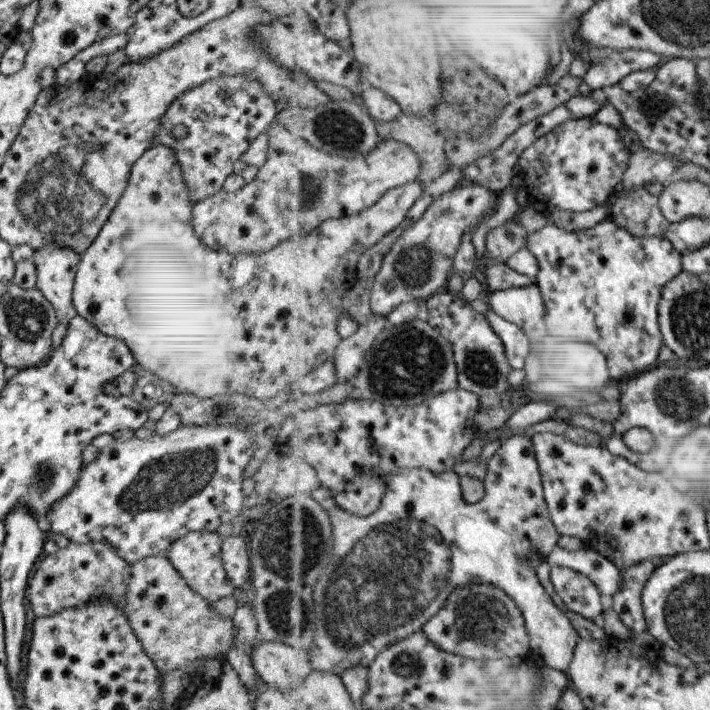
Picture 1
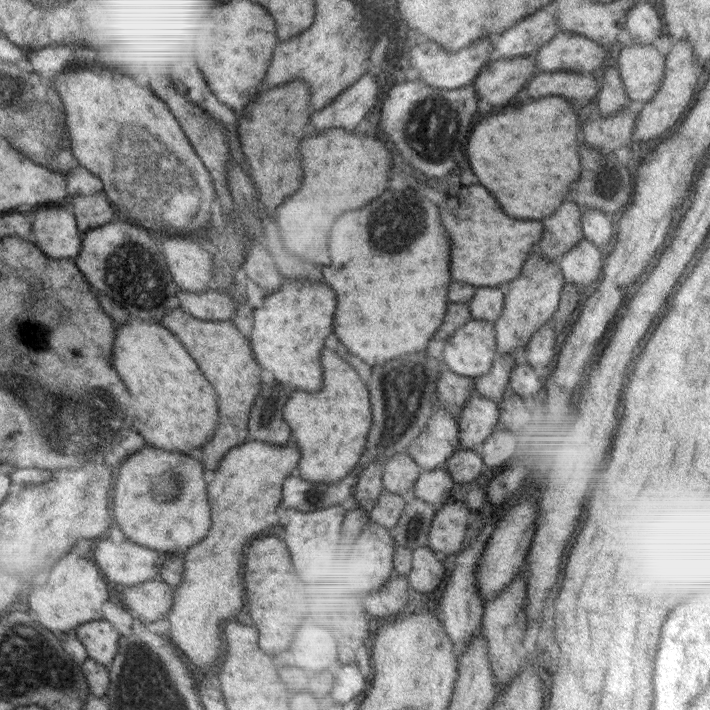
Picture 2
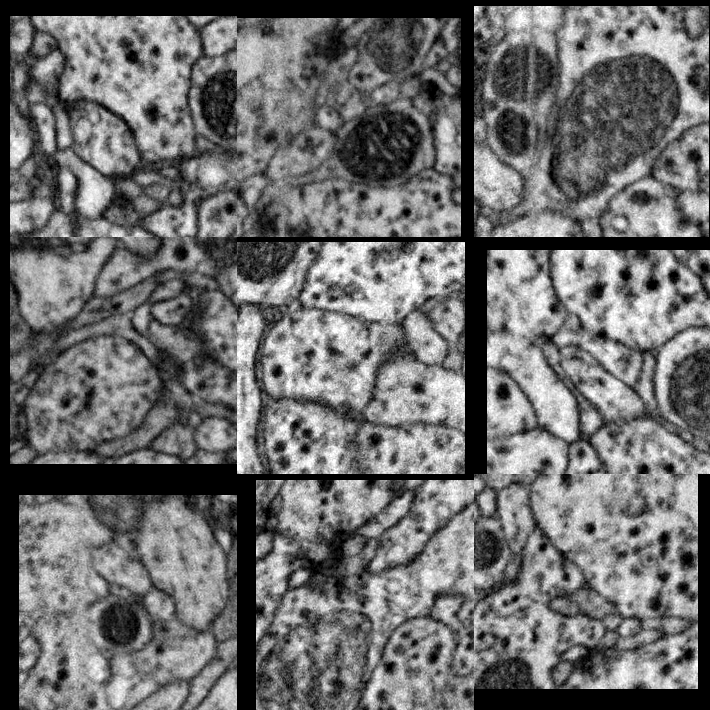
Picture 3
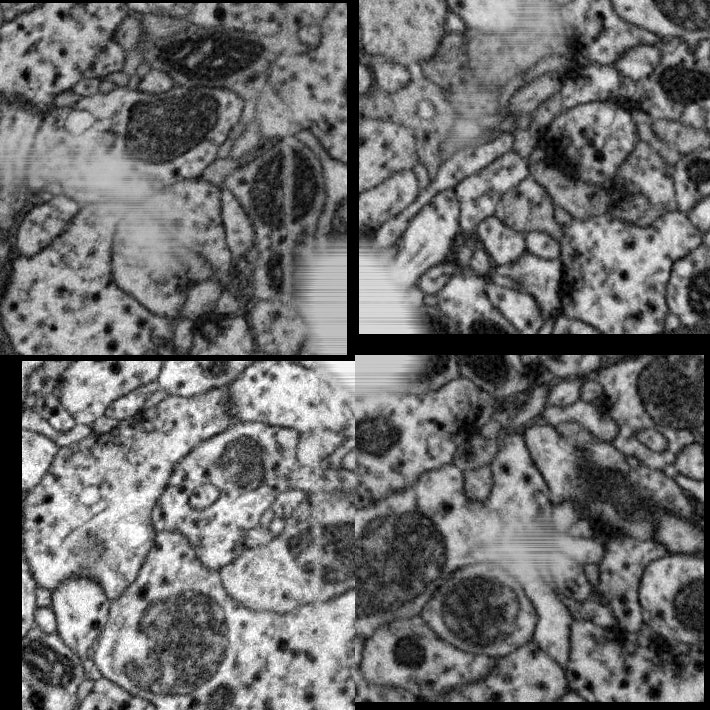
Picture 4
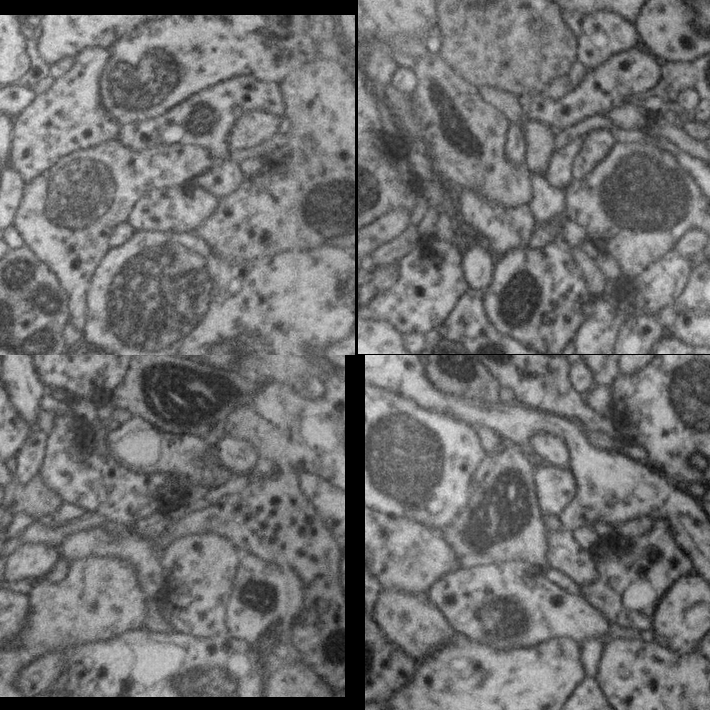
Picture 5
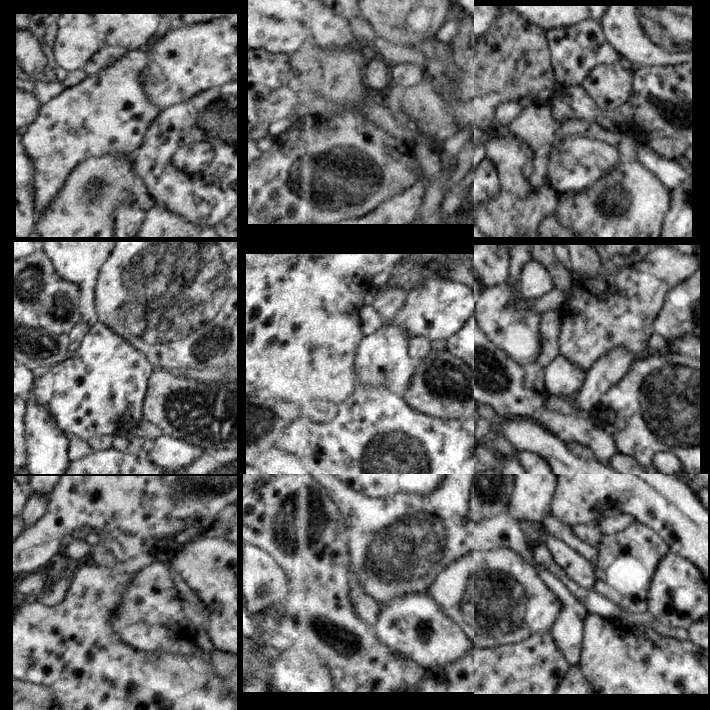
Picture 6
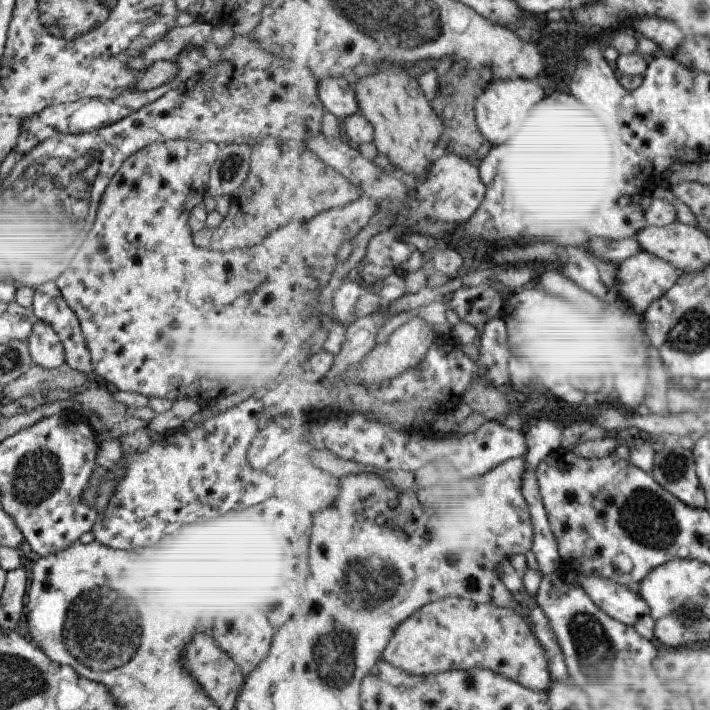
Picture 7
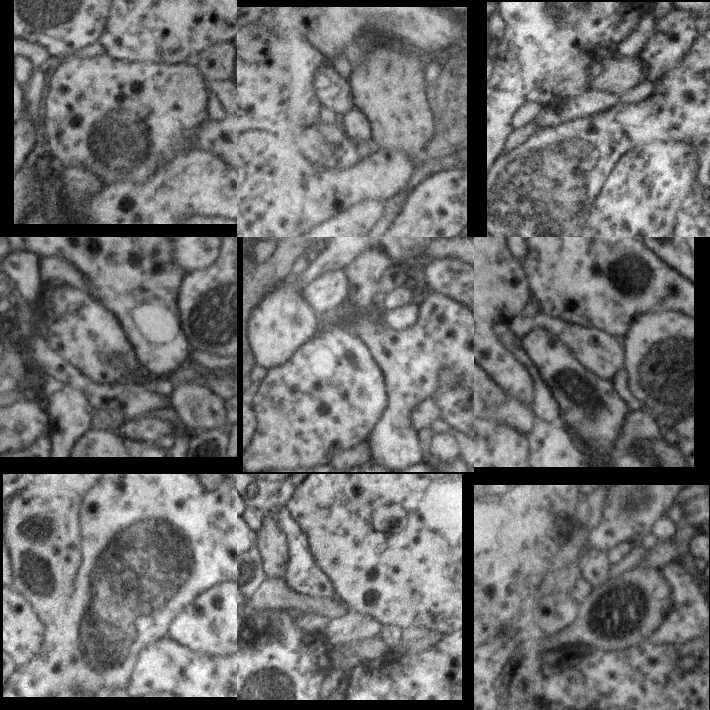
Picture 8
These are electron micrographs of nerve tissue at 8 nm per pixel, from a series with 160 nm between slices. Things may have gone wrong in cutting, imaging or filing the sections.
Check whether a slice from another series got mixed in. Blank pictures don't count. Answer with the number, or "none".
2

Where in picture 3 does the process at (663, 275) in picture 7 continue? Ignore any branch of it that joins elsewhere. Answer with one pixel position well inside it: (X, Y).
(225, 35)

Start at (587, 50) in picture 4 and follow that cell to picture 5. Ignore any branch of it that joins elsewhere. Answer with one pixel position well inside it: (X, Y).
(602, 34)

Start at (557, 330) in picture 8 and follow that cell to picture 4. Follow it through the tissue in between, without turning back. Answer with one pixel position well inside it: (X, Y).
(588, 550)

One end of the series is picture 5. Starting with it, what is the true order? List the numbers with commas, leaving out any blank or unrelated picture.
5, 6, 4, 1, 3, 8, 7

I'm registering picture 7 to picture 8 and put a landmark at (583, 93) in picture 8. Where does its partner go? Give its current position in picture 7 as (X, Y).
(97, 91)

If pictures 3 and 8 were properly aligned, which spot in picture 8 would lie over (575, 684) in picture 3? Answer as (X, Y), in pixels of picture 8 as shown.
(339, 695)

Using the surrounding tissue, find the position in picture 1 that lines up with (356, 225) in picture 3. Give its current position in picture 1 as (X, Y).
(369, 444)

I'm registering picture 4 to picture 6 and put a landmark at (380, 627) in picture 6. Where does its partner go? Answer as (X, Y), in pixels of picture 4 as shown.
(367, 636)

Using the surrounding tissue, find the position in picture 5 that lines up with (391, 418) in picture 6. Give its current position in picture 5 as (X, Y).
(392, 400)

